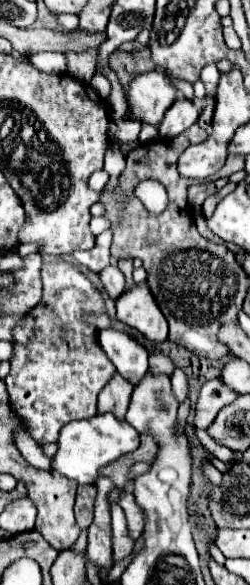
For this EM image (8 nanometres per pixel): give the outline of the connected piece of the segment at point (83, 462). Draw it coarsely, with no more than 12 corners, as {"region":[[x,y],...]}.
{"region":[[104,413],[62,427],[52,471],[94,485],[140,441]]}

